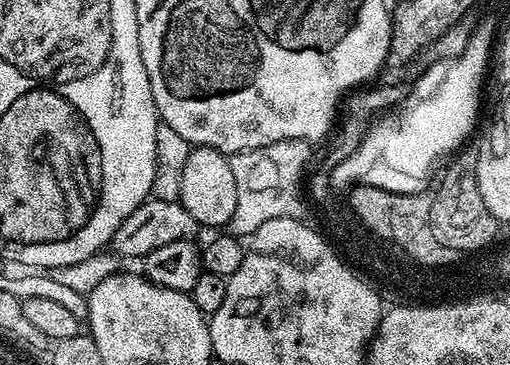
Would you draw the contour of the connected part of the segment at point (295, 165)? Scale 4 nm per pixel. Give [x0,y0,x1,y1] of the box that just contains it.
[228,140,313,238]

